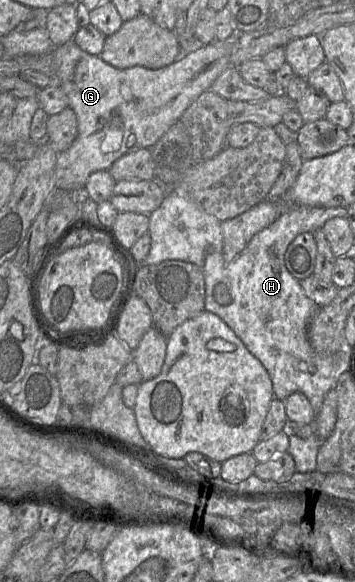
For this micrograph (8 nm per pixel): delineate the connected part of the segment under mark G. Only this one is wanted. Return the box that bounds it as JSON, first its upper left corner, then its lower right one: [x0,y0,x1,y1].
[53,41,232,192]

